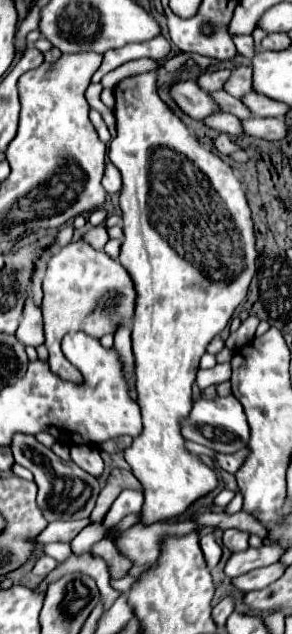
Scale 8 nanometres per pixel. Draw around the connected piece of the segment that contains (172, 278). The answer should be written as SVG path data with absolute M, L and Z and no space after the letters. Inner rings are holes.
M146 71L126 77L114 87L114 117L118 133L108 147L108 157L120 169L124 179L120 193L120 209L124 217L120 263L130 273L136 289L132 351L144 431L128 449L124 449L124 459L144 489L146 499L140 513L144 525L182 517L198 499L218 487L214 469L186 449L182 423L192 409L192 387L196 383L200 357L244 301L256 271L250 207L236 171L220 155L198 143L180 117L160 99L156 79L156 71Z

